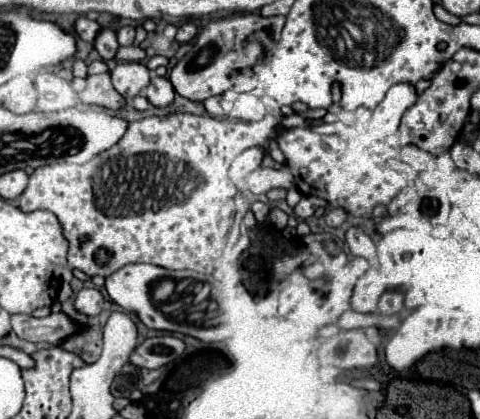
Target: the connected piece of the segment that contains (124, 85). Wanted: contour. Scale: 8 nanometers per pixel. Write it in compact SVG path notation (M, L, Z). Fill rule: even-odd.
M119 63L113 71L111 71L111 79L113 79L113 87L125 97L125 99L133 99L137 97L151 79L151 71L143 65L143 63Z

